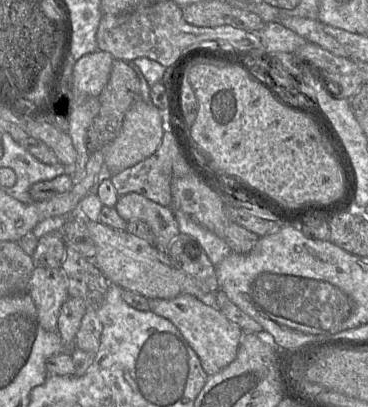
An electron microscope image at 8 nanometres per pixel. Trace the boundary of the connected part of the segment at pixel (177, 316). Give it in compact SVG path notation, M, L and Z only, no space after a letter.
M189 294L173 299L149 299L149 305L152 312L168 319L178 328L199 357L208 376L219 373L236 359L243 331L229 321L217 307L206 305Z

